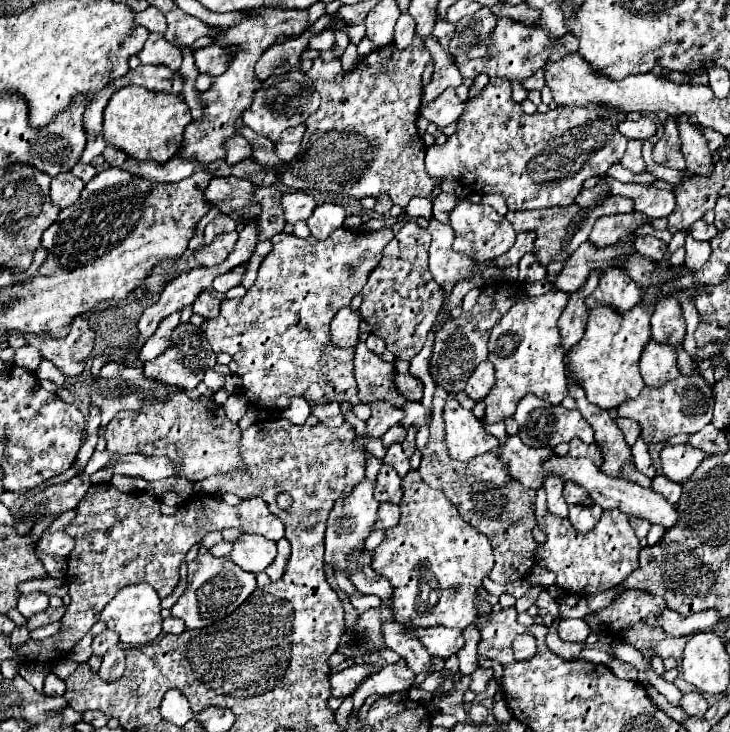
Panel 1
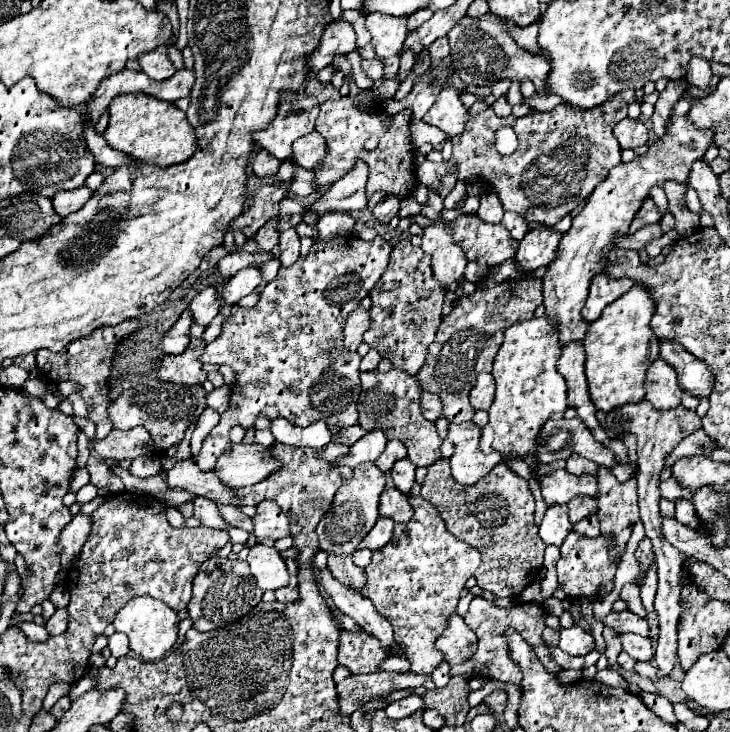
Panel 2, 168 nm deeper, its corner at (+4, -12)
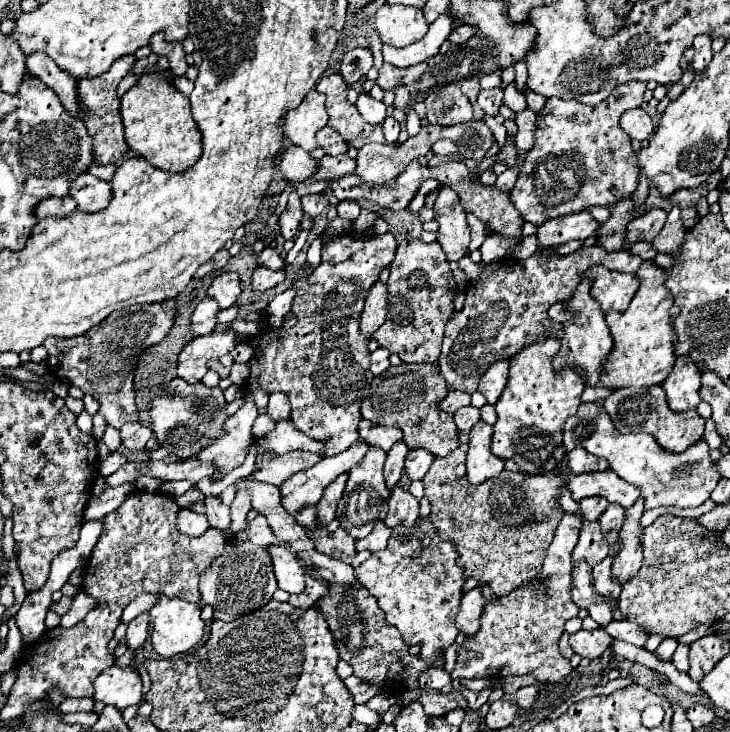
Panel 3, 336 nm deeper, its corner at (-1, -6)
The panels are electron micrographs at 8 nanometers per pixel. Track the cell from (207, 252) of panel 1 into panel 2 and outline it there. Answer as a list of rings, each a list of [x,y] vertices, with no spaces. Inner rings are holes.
[[[239,250],[239,252],[229,252],[227,256],[223,256],[219,262],[217,262],[217,272],[223,276],[223,278],[231,278],[235,276],[239,270],[243,268],[249,268],[249,266],[259,266],[267,260],[271,260],[273,254],[249,254],[245,250]]]

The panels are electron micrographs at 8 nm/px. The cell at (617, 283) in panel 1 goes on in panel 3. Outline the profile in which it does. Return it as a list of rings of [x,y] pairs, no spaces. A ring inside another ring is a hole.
[[[604,266],[588,268],[582,278],[588,278],[592,282],[590,296],[600,302],[604,312],[608,312],[610,308],[624,312],[638,290],[638,278],[634,274],[608,270]]]

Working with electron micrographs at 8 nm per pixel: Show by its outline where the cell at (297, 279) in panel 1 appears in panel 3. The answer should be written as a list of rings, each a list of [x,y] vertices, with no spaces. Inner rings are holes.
[[[390,232],[374,238],[360,238],[354,234],[334,238],[322,248],[322,262],[310,276],[304,276],[304,268],[296,272],[292,284],[298,288],[292,306],[292,314],[298,316],[296,326],[290,330],[266,328],[254,338],[238,334],[240,342],[248,340],[254,348],[244,396],[246,402],[226,420],[226,434],[198,454],[202,462],[212,462],[216,466],[220,478],[244,462],[248,448],[254,442],[252,424],[256,420],[256,406],[250,394],[256,388],[284,392],[292,406],[292,422],[304,434],[324,442],[324,456],[336,456],[358,442],[358,422],[362,420],[360,402],[368,396],[368,386],[374,378],[368,372],[368,338],[360,334],[358,320],[368,290],[392,262],[394,252],[396,238]],[[330,438],[334,438],[334,442],[326,442]]]

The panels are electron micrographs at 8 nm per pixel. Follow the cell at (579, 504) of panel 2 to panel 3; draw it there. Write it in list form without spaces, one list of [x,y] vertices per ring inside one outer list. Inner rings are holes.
[[[594,496],[594,498],[582,498],[580,500],[580,508],[582,508],[584,520],[598,520],[600,514],[608,508],[608,504],[610,502],[606,502],[604,498],[598,498],[598,496]]]

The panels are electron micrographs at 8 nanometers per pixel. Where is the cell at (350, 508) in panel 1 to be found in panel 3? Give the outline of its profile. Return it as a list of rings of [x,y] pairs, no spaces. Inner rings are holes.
[[[370,446],[368,454],[364,454],[364,460],[360,464],[352,466],[352,470],[348,472],[346,490],[344,490],[342,502],[338,504],[338,520],[340,520],[340,526],[344,530],[348,530],[350,536],[356,540],[366,538],[366,534],[372,530],[372,526],[376,526],[376,522],[382,522],[384,514],[388,512],[390,490],[386,488],[384,474],[382,474],[384,460],[386,460],[386,452],[382,448]]]

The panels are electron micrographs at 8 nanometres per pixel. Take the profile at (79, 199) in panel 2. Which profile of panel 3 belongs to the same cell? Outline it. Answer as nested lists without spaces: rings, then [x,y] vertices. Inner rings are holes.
[[[80,174],[70,186],[70,196],[78,202],[78,210],[98,212],[112,200],[112,182],[104,182],[92,174]]]

